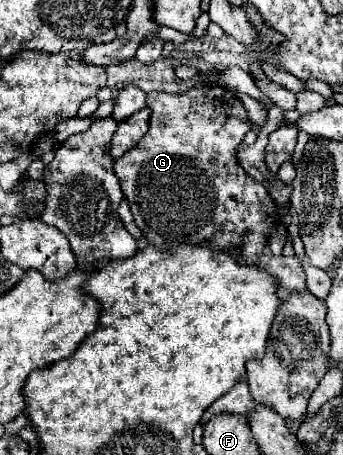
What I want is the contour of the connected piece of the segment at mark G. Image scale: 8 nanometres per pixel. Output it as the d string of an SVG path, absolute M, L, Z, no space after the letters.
M198 83L182 95L154 91L148 95L148 107L152 109L148 133L134 149L126 151L126 155L114 163L122 193L146 241L162 251L184 243L206 245L212 251L232 253L238 263L258 265L262 249L272 229L278 225L278 211L266 187L256 183L236 161L236 147L250 131L248 115L240 99L220 85Z

